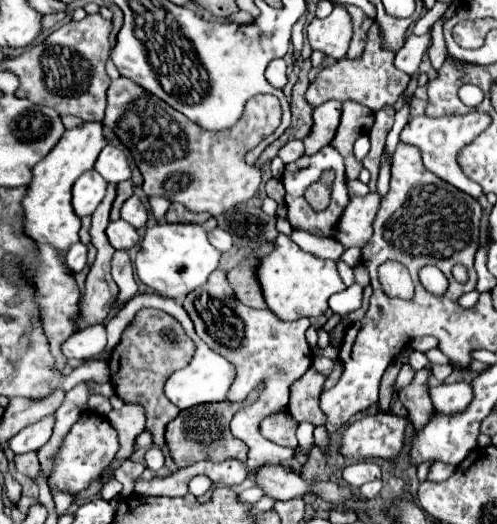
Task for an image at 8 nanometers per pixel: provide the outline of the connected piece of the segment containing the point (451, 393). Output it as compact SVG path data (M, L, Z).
M468 382L440 384L436 388L434 386L430 388L430 396L436 412L444 416L454 416L468 408L468 404L474 400L474 390Z

